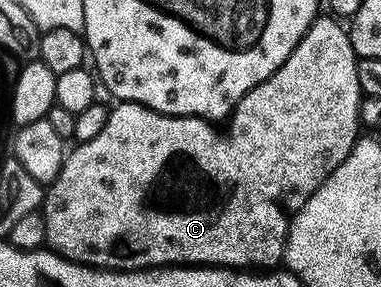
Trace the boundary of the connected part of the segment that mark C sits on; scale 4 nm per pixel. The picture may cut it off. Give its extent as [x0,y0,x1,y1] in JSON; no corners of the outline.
[42,17,362,271]

